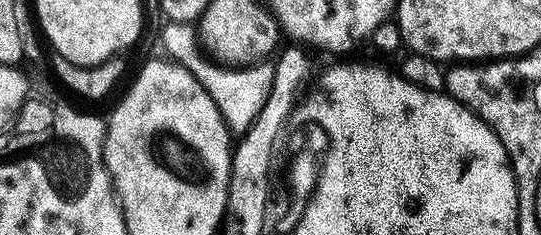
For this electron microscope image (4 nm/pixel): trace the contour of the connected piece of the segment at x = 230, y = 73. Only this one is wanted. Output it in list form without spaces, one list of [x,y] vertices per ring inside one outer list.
[[[164,23],[163,48],[168,57],[187,68],[205,86],[207,93],[213,98],[217,110],[221,110],[223,120],[232,133],[242,134],[257,118],[257,114],[265,106],[267,93],[271,90],[271,80],[275,76],[274,67],[263,66],[224,66],[216,62],[202,47],[195,48],[195,40],[191,37],[191,24]]]

